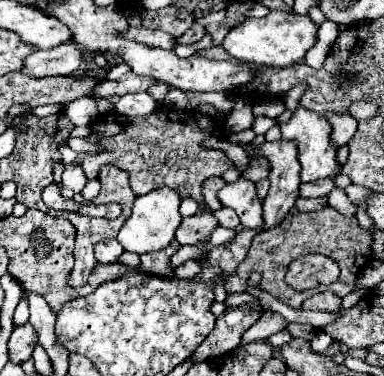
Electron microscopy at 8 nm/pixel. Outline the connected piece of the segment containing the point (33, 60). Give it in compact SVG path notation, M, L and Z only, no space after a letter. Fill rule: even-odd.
M66 42L64 46L52 50L36 50L24 58L22 74L32 78L46 78L46 76L68 76L74 74L82 64L84 52L74 44Z

